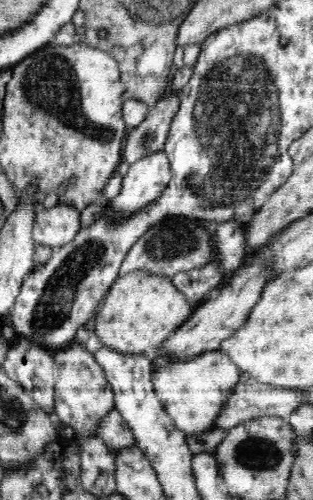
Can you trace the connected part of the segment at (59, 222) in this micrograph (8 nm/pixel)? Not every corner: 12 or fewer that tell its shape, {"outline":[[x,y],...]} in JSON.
{"outline":[[58,203],[40,211],[33,239],[52,249],[80,231],[81,213]]}

